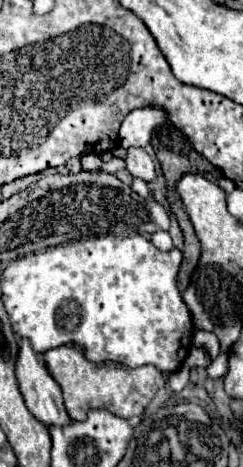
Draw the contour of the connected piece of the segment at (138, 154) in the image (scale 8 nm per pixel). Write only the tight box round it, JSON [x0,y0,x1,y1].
[127,148,157,184]

